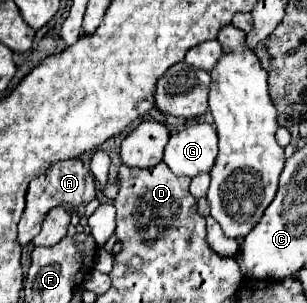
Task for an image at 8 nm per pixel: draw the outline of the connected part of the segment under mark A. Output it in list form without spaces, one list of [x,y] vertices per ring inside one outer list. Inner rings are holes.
[[[72,158],[72,160],[62,160],[62,162],[56,162],[54,166],[50,166],[42,176],[34,178],[28,186],[28,192],[26,192],[26,208],[24,208],[24,214],[22,214],[22,220],[18,222],[18,242],[22,246],[26,246],[38,232],[40,232],[40,226],[42,226],[42,220],[44,216],[48,214],[50,208],[54,206],[66,206],[66,204],[72,204],[78,212],[78,206],[80,204],[88,204],[90,200],[96,198],[96,184],[94,184],[94,178],[90,174],[90,170],[84,168],[84,164],[78,160],[78,158]]]

